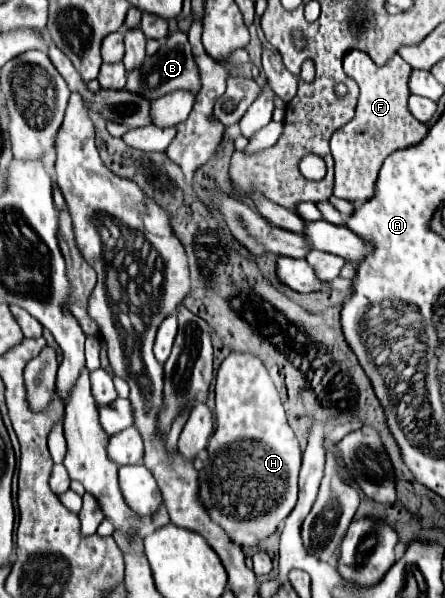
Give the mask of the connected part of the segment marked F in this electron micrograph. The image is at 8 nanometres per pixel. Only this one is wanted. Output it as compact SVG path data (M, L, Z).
M350 51L344 57L344 71L358 83L360 99L356 117L338 129L330 139L330 149L336 163L334 197L364 203L372 199L376 191L376 179L384 159L398 149L418 145L428 135L428 125L420 123L408 111L408 97L412 95L408 91L408 75L412 73L412 67L400 55L394 55L384 67L376 67L366 53Z

